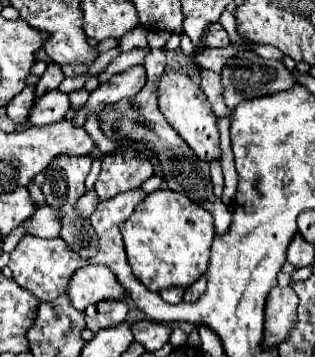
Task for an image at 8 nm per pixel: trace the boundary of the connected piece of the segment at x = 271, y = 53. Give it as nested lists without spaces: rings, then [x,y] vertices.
[[[253,45],[255,47],[255,53],[261,55],[263,59],[277,59],[277,61],[283,61],[283,53],[277,51],[275,47],[269,47],[269,45]]]

